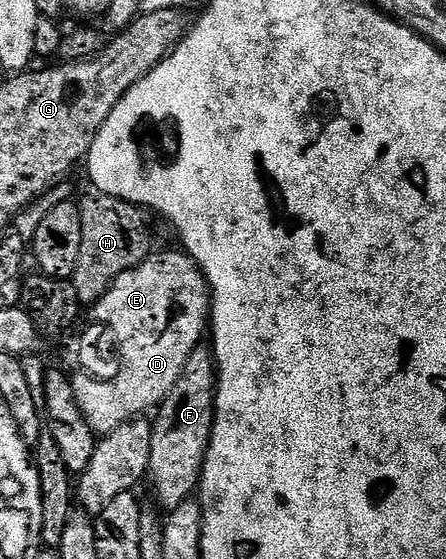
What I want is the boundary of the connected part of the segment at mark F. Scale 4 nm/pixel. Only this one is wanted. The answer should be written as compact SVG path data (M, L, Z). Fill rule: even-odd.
M199 344L188 356L183 374L171 394L161 402L158 419L152 422L152 448L148 477L154 485L158 502L167 508L184 504L199 489L206 449L214 427L214 395L216 393L216 363L211 347Z

